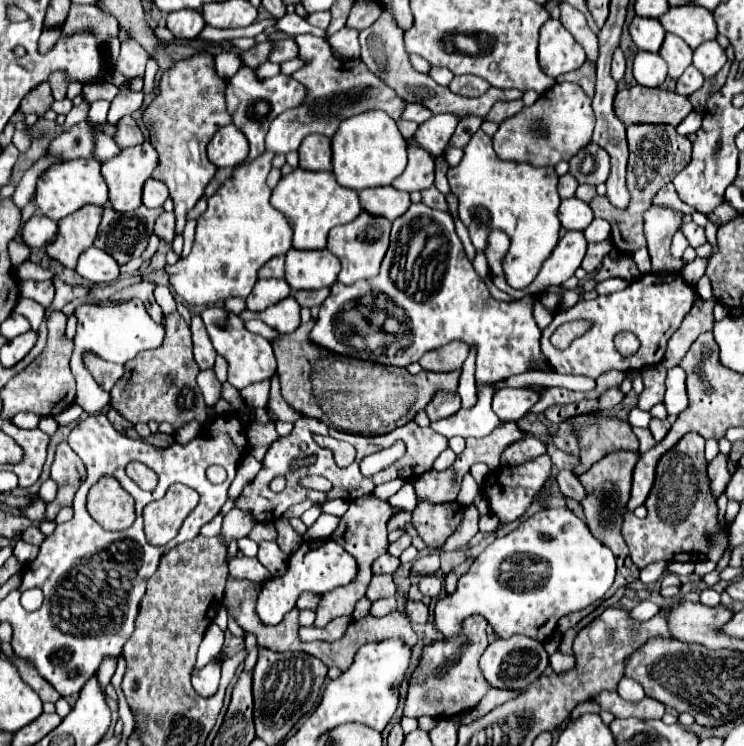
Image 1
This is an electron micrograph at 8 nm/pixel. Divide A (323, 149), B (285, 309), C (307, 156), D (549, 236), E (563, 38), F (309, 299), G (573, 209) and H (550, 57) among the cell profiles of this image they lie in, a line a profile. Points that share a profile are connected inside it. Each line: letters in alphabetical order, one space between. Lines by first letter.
A C
B
D
E H
F
G

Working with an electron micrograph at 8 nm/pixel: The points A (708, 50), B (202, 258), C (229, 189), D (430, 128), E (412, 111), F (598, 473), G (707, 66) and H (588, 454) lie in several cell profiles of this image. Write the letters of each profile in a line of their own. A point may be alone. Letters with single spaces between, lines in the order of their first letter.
A G
B C
D
E
F
H

